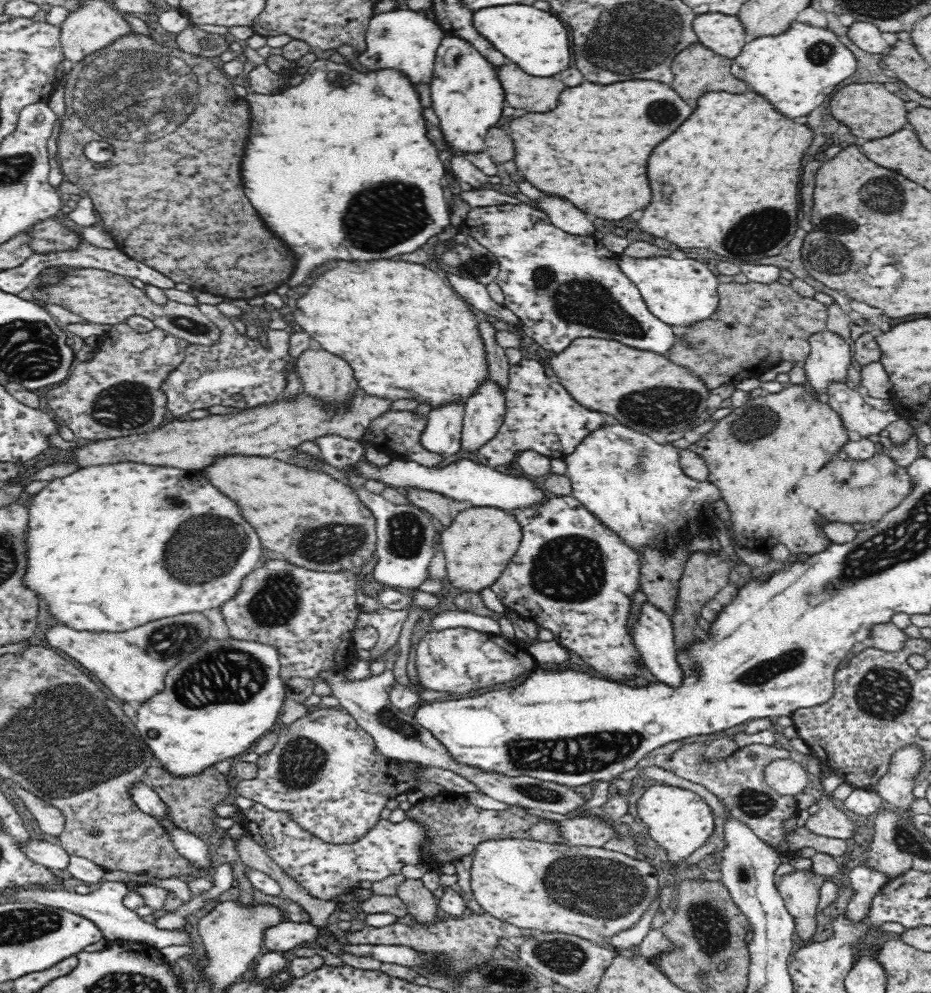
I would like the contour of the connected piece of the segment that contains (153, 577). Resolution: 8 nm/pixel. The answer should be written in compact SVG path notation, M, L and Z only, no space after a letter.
M114 464L114 466L94 466L88 469L78 469L73 473L50 481L35 495L31 495L27 507L27 529L24 533L25 571L22 584L29 588L38 600L46 602L46 609L59 624L63 624L76 632L124 632L132 630L164 618L186 613L201 613L204 610L221 607L228 602L240 588L243 578L262 562L262 544L258 542L256 532L250 528L244 518L240 518L236 506L216 488L212 488L200 472L182 472L174 468L156 468L156 466L142 466L142 464Z

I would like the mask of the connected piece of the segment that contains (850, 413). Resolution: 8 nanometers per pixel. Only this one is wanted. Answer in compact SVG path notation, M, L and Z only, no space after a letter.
M837 383L830 386L827 404L839 414L843 427L847 430L847 432L856 432L860 438L868 438L868 436L880 434L880 432L882 432L888 424L892 424L892 422L896 422L896 420L900 418L894 408L883 412L872 406L868 406L859 392L849 388L846 383Z

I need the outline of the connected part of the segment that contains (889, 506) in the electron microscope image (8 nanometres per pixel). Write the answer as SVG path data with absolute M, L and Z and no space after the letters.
M882 454L864 461L836 458L816 476L802 480L798 492L802 492L800 496L804 496L802 500L806 504L810 504L829 522L843 522L861 528L880 521L907 497L912 488L907 471L894 465L890 456Z

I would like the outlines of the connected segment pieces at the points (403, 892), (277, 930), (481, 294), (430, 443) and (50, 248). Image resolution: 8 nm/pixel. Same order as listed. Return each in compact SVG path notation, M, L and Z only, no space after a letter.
M406 880L398 888L397 897L407 906L406 919L413 924L434 924L438 922L438 906L431 890L421 880Z
M284 921L267 928L264 932L264 948L268 951L291 954L293 949L303 942L312 942L318 938L320 928L308 923Z
M443 272L443 275L449 280L453 289L473 308L497 316L511 326L522 328L519 318L508 307L500 306L491 299L487 286L475 280L452 274L452 272Z
M464 405L430 410L419 442L428 452L440 454L442 459L454 457L460 448Z
M61 215L42 219L25 232L29 236L28 246L33 254L74 252L80 248L82 238L79 228Z

